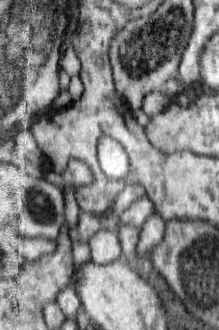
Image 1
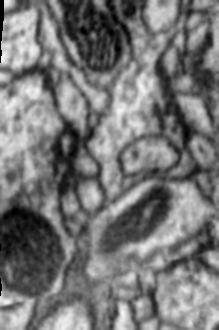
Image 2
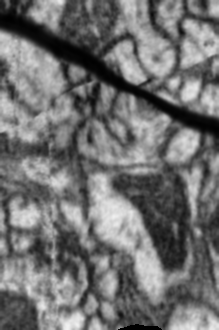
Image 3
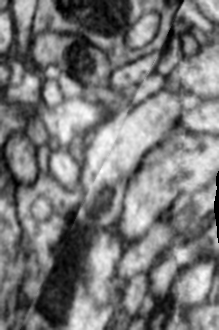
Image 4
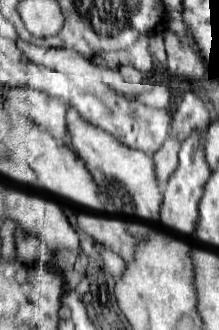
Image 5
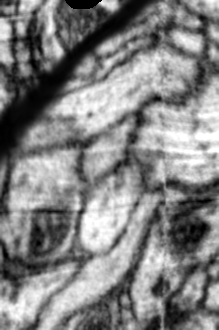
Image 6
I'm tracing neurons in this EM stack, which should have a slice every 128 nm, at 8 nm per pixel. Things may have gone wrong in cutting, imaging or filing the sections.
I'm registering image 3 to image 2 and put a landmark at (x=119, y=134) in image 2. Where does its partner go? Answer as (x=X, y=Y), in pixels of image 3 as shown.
(x=136, y=122)

